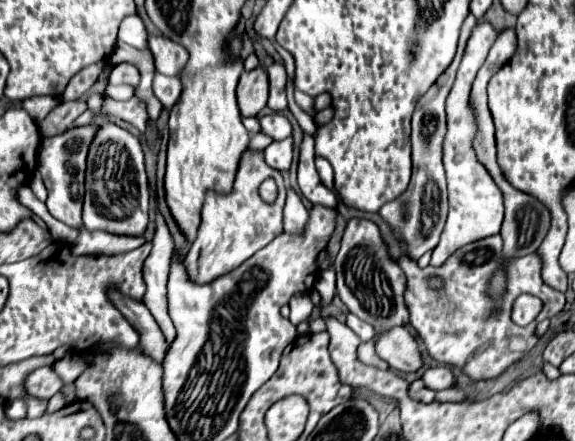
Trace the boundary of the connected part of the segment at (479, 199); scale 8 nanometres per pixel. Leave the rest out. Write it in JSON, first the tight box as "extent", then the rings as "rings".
{"extent":[432,23,504,265],"rings":[[[480,23],[474,27],[472,37],[468,39],[466,53],[462,57],[458,75],[456,75],[453,87],[446,101],[446,115],[448,115],[448,133],[444,139],[444,169],[446,169],[446,179],[448,179],[448,199],[450,199],[450,213],[446,227],[442,231],[440,243],[432,251],[432,265],[442,265],[446,257],[454,251],[460,249],[462,245],[470,241],[478,241],[482,237],[490,237],[500,233],[500,225],[504,219],[504,197],[486,167],[478,161],[476,151],[474,151],[474,137],[476,137],[476,121],[474,121],[474,111],[470,105],[470,89],[474,83],[474,77],[484,63],[488,49],[492,47],[496,39],[496,31],[492,29],[490,23]]]}

